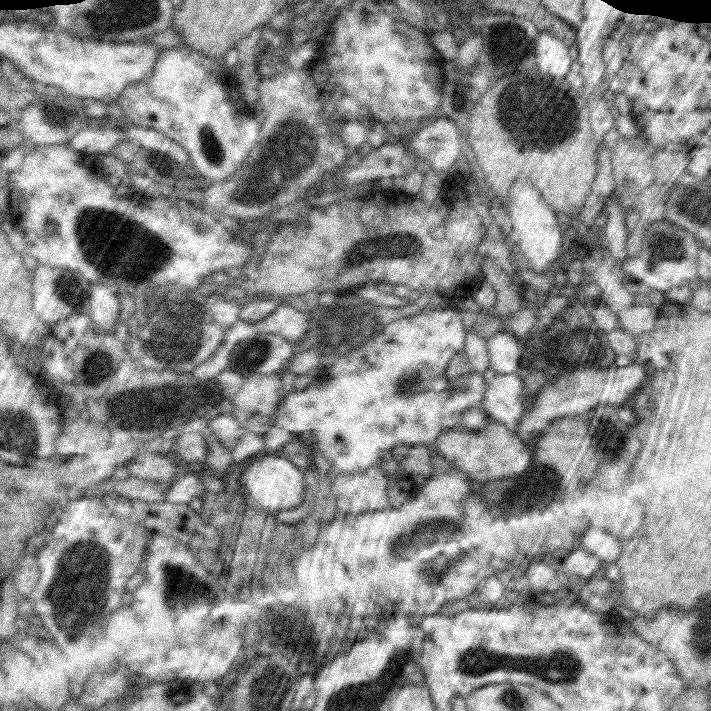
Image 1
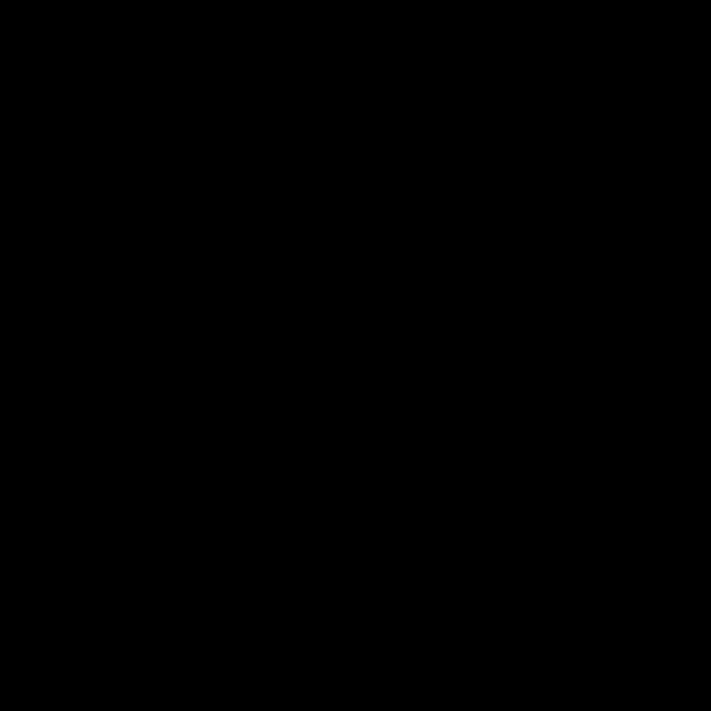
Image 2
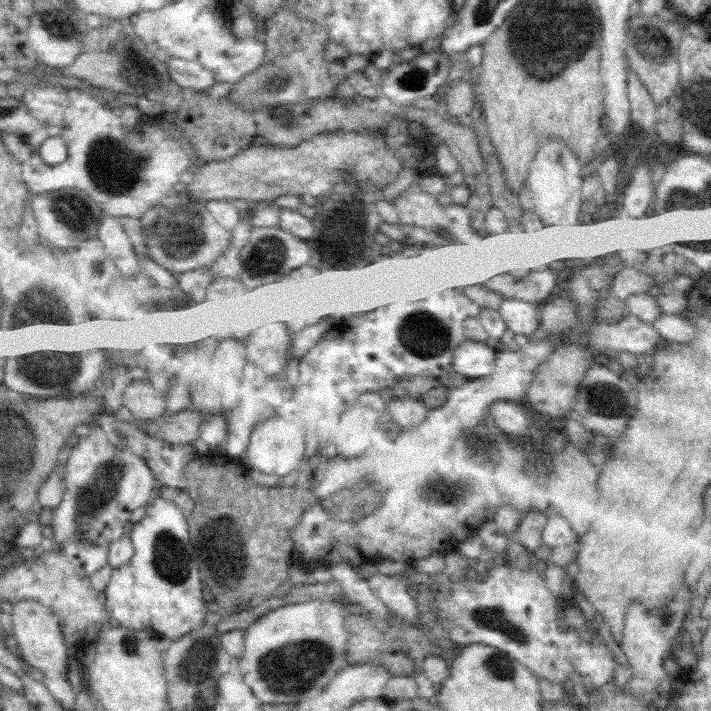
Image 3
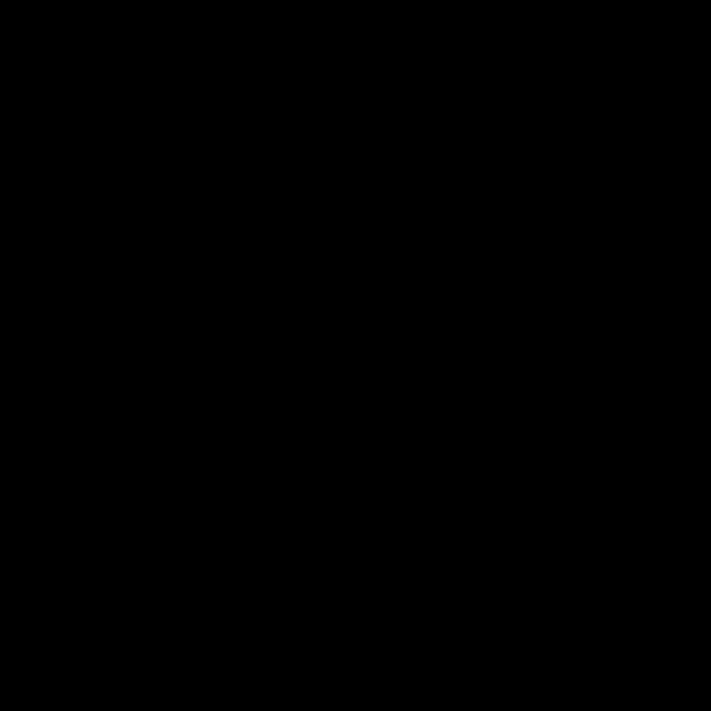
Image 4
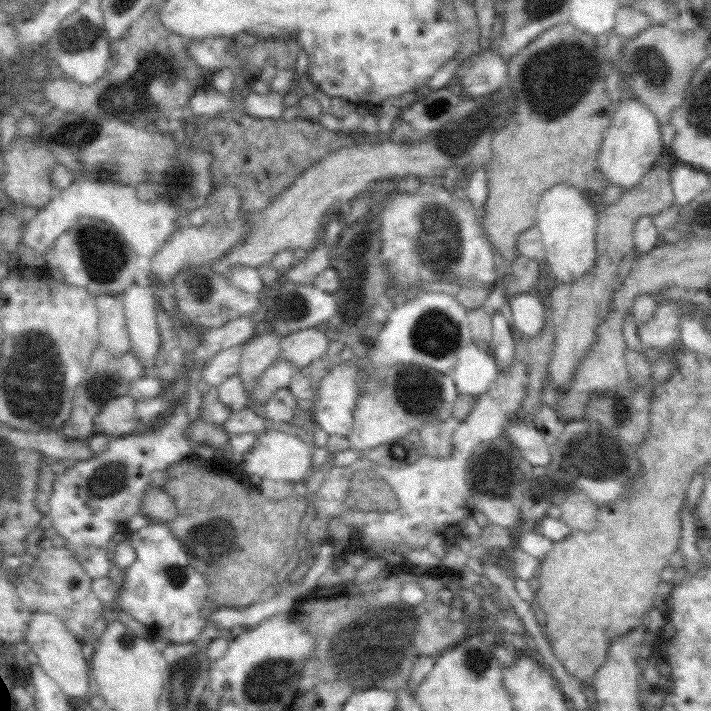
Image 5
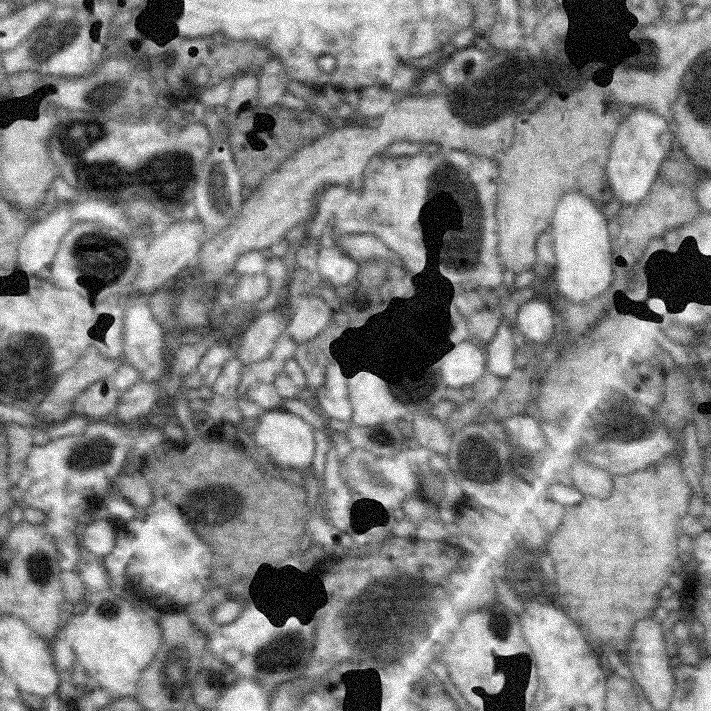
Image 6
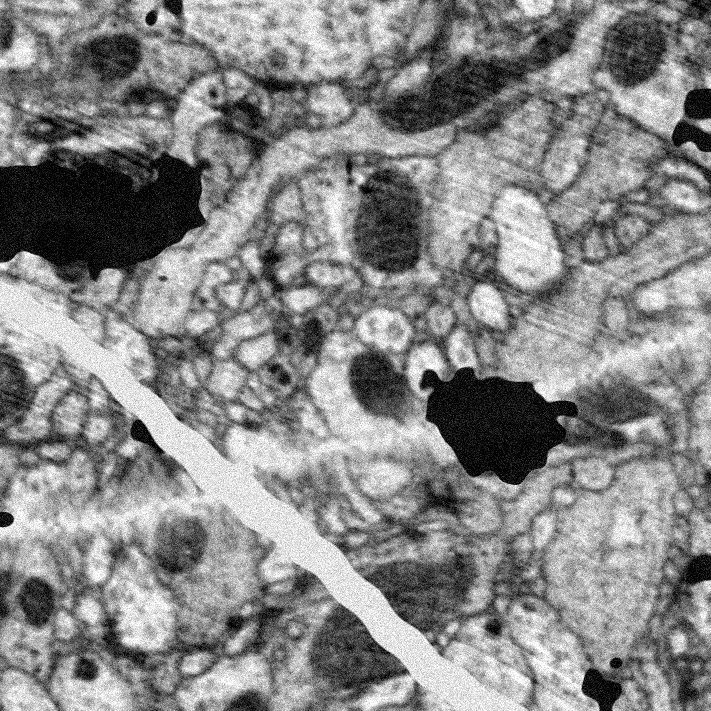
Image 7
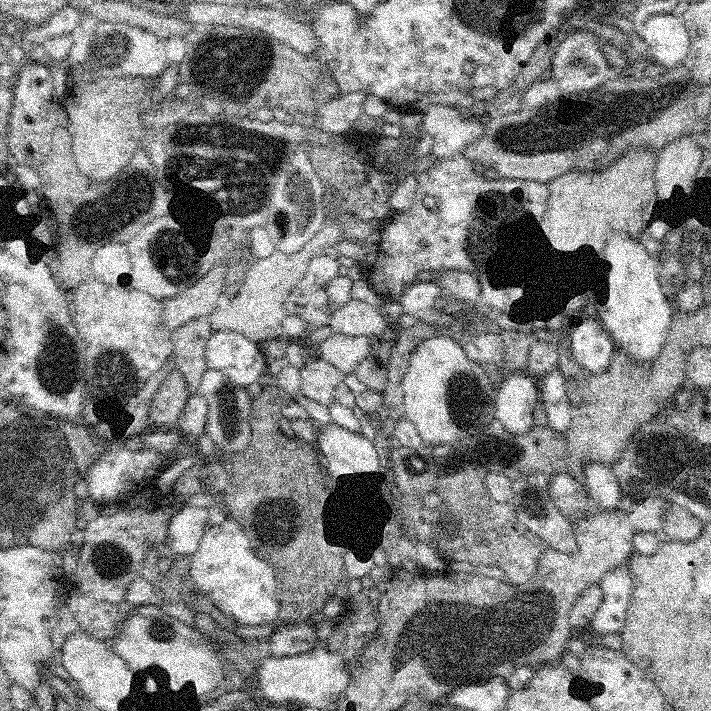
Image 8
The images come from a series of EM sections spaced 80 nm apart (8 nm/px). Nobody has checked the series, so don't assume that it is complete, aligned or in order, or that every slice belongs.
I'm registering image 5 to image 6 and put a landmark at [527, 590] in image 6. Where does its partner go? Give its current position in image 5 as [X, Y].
[504, 630]

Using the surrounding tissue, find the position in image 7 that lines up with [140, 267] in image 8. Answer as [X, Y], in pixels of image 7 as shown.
[27, 259]

